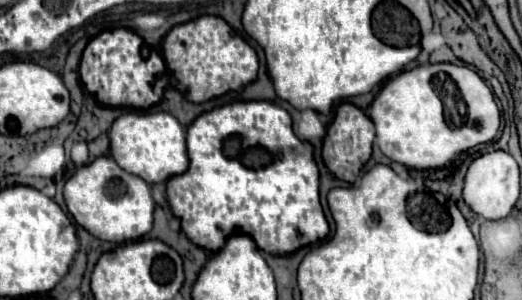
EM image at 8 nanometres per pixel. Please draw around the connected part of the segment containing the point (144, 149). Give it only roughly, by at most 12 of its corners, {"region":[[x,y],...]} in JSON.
{"region":[[167,112],[113,122],[113,160],[147,184],[189,166],[185,128]]}

